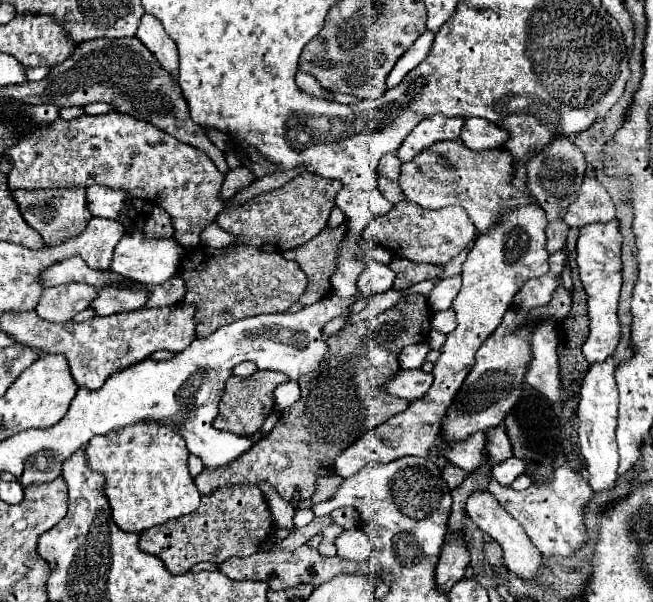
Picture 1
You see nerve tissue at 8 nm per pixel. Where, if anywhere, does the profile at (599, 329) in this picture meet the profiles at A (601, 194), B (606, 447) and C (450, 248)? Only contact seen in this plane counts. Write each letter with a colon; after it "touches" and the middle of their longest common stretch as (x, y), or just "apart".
A: touches (599, 222)
B: touches (602, 360)
C: apart

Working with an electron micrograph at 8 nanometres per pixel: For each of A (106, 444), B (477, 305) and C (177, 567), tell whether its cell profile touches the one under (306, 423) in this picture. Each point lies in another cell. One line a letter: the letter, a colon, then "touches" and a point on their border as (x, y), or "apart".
A: touches (196, 486)
B: touches (367, 431)
C: touches (229, 484)

